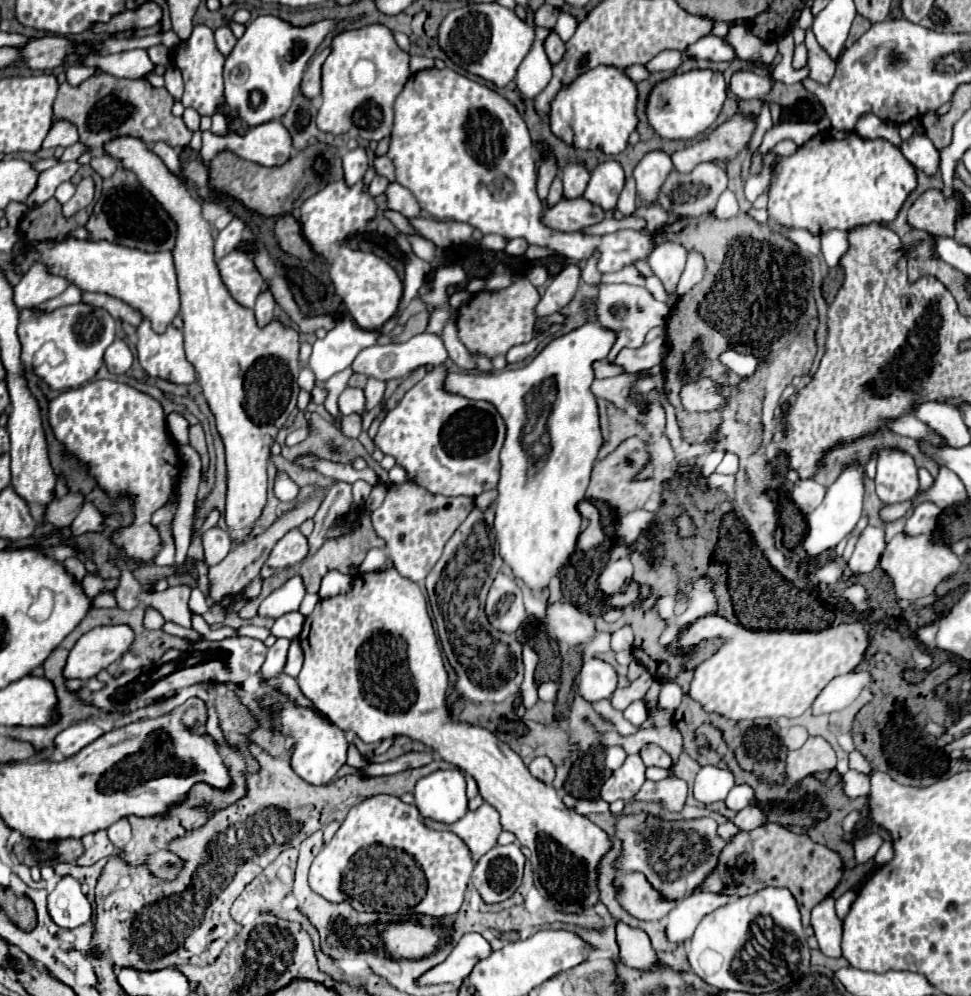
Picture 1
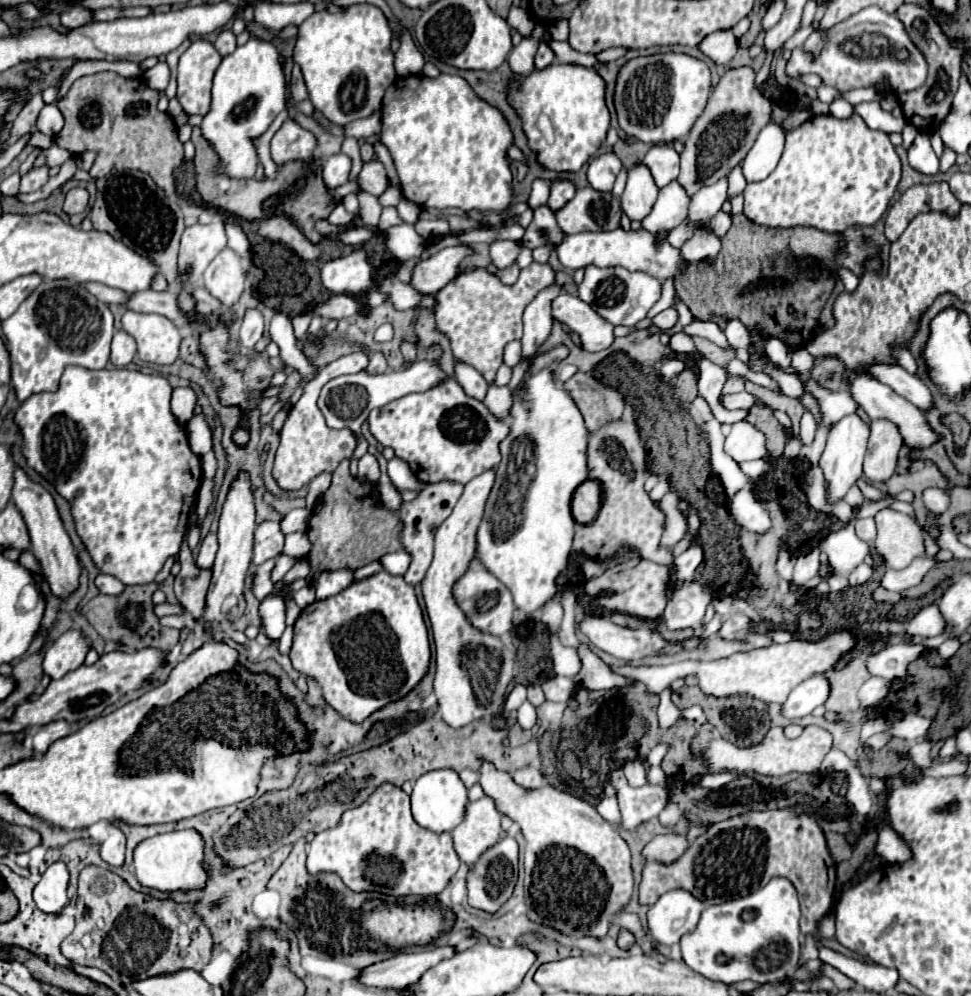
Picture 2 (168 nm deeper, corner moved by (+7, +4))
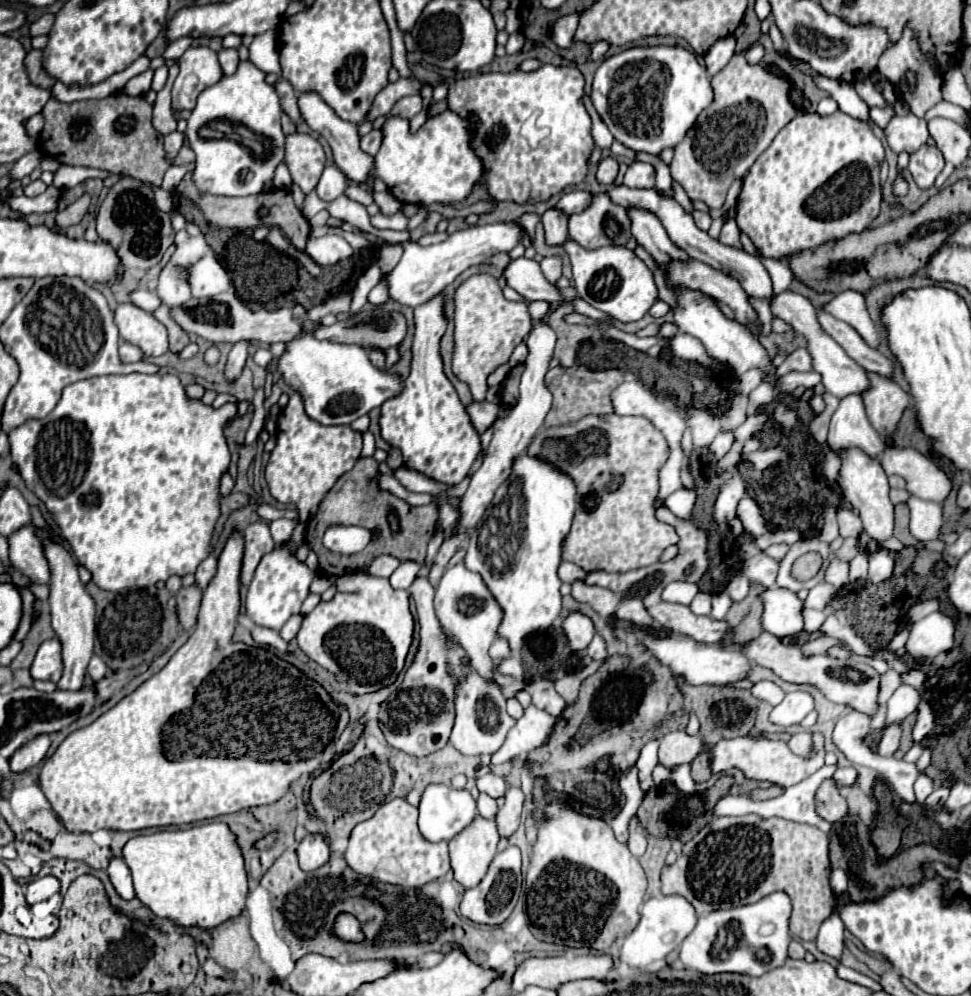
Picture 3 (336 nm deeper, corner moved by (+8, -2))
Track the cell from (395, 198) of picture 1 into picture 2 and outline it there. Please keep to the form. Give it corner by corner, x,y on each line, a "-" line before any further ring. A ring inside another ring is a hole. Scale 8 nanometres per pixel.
371,159
369,163
363,163
363,169
357,175
357,183
363,191
371,193
371,195
381,195
387,189
387,173
383,163
379,163
377,159

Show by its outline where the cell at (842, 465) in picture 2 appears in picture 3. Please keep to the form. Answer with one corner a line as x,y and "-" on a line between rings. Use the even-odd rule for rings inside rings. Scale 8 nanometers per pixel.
850,395
840,401
840,407
830,421
828,445
832,451
860,449
866,455
872,455
872,447
876,447
876,453
884,451
878,433
872,429
866,417
860,395

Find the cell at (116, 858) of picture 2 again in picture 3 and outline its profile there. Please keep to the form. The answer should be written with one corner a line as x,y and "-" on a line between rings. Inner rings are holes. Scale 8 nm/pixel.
112,857
106,871
108,871
110,881
112,881
112,885
116,887
116,891
118,891
120,897
130,899
130,897
136,895
136,893
134,893
134,887
132,887
130,869
128,869
128,865
126,865
120,857

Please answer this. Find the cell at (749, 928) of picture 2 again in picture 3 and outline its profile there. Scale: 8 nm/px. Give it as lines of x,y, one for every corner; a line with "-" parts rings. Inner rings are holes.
784,891
766,895
764,899
726,911
712,911
698,919
696,929
686,937
680,947
680,961
688,969
696,969
702,975
738,973
748,977
760,977
776,967
782,967
788,959
792,901

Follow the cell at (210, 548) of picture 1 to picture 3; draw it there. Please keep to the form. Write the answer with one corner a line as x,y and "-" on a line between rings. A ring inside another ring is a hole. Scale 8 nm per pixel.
212,553
198,565
198,569
196,569
196,585
200,589
206,589
206,585
214,577
214,573
216,573
216,555

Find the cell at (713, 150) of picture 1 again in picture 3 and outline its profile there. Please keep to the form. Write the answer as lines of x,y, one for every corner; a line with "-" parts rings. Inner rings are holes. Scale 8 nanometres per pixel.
634,161
624,175
624,185
632,187
632,189
652,189
654,175
656,175
656,169
650,163

